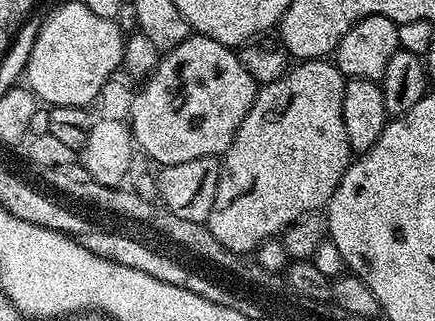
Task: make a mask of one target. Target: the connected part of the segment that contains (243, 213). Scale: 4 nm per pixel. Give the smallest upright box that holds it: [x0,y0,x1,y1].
[207,59,351,254]

